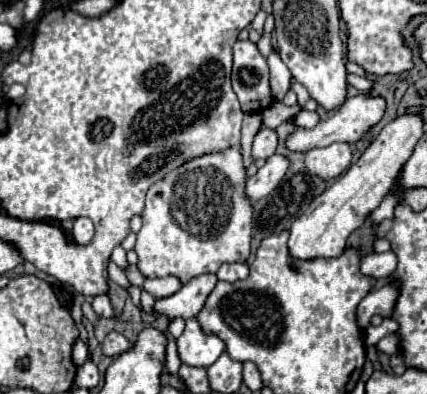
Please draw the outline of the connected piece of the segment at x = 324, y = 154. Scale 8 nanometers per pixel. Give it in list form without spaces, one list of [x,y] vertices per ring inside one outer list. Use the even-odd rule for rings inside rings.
[[[331,143],[323,149],[305,153],[305,167],[321,179],[337,179],[351,165],[351,149],[347,143]]]

